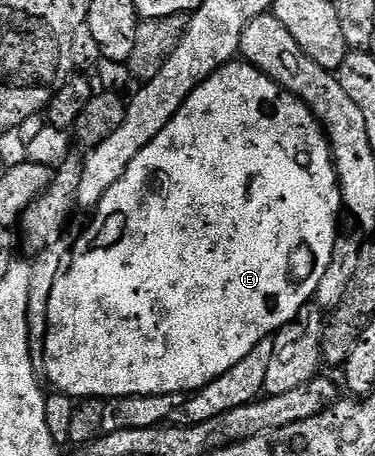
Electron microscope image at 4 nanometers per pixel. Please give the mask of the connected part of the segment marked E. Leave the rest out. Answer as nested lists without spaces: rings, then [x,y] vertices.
[[[231,62],[217,68],[203,84],[192,90],[168,126],[132,158],[128,170],[124,170],[124,178],[104,194],[91,215],[95,216],[90,225],[77,237],[73,255],[56,278],[48,299],[45,379],[51,380],[57,391],[71,398],[197,392],[208,382],[220,378],[220,374],[232,370],[240,358],[252,354],[259,342],[271,339],[285,324],[291,324],[300,310],[317,297],[320,278],[324,278],[324,270],[328,270],[328,262],[332,262],[334,243],[340,235],[338,215],[341,217],[343,212],[330,144],[318,119],[310,113],[310,107],[251,64]]]

